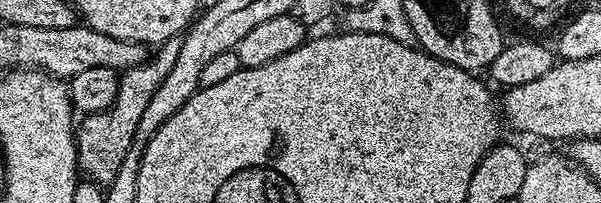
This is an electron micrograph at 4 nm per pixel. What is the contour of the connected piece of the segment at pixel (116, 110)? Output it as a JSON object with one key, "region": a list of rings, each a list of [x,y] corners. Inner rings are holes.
{"region":[[[175,37],[161,43],[156,47],[150,61],[145,62],[142,66],[124,71],[121,74],[119,92],[113,101],[113,106],[98,114],[86,114],[80,119],[75,130],[77,165],[80,173],[86,179],[98,184],[108,184],[115,180],[115,176],[119,172],[119,164],[123,164],[127,152],[135,144],[137,125],[139,120],[143,120],[143,112],[147,109],[151,96],[155,96],[155,88],[159,88],[159,84],[163,83],[168,72],[175,65],[181,41],[180,37]]]}

